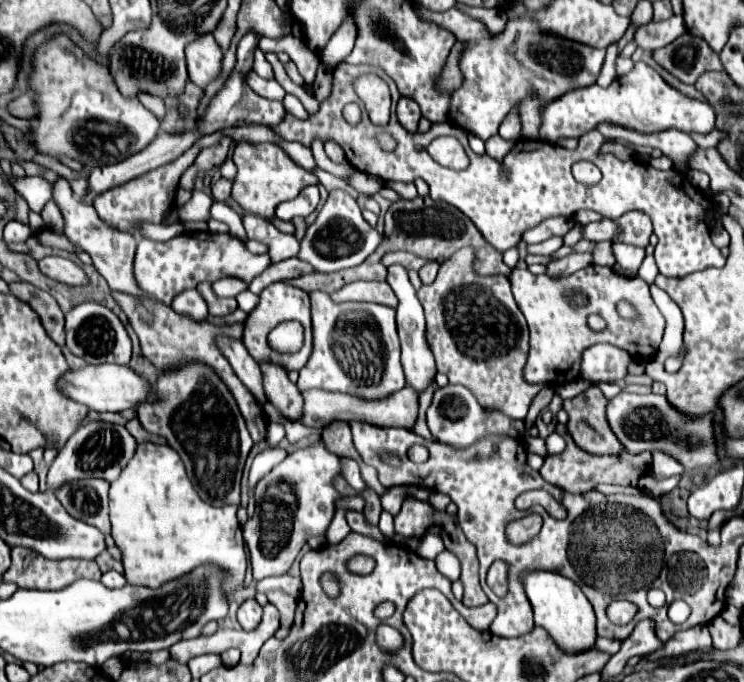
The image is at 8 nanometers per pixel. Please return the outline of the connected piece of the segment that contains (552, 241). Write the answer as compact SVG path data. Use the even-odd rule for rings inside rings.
M553 236L553 238L549 238L549 240L543 240L541 244L529 244L529 246L527 246L527 252L529 252L529 254L549 256L549 254L553 254L557 248L561 248L561 246L563 246L563 238Z

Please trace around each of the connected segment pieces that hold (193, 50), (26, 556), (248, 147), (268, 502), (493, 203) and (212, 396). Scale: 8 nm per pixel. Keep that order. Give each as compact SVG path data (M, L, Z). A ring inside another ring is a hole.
M211 34L197 38L187 46L187 66L189 66L189 78L195 86L201 90L207 88L213 80L219 78L221 74L221 60L223 52L213 40Z
M11 548L13 564L3 574L5 582L15 582L19 588L35 588L35 590L61 590L67 584L71 584L77 578L89 578L89 580L101 580L101 570L97 562L91 560L47 560L45 556L39 556L39 552L31 552L31 548Z
M239 142L233 152L233 162L237 166L237 178L233 182L231 198L245 210L251 210L263 218L273 218L279 202L295 198L305 186L317 184L317 176L301 168L291 160L291 156L277 144L247 144Z
M317 440L301 450L291 452L281 464L277 464L267 476L263 476L255 486L255 514L243 526L243 538L251 554L253 578L261 580L265 576L285 574L295 556L301 552L303 544L307 544L309 536L323 536L337 512L337 502L347 498L335 488L335 478L343 476L343 460L337 454L331 454L323 440Z
M339 64L335 70L333 70L333 92L331 96L321 102L321 108L317 114L309 116L307 120L297 120L293 116L285 116L285 120L275 128L275 132L279 132L283 136L283 140L297 140L305 146L311 144L311 140L317 136L321 142L325 140L335 140L343 150L345 150L345 156L347 160L351 162L351 166L355 166L357 170L361 172L367 172L367 174L373 174L381 180L399 180L399 182L413 182L415 178L423 178L429 188L431 188L431 198L433 200L443 200L455 208L459 208L467 218L471 218L471 222L477 226L477 230L487 238L489 244L493 244L497 250L505 252L509 248L513 248L519 240L521 240L521 232L539 224L541 220L545 218L551 218L551 216L573 216L577 210L581 208L589 208L589 210L595 210L599 214L603 214L605 218L619 218L621 214L629 212L629 210L641 210L641 212L647 212L653 220L653 226L655 226L655 234L659 236L659 244L655 246L655 260L657 260L657 266L659 266L659 272L663 276L669 276L669 278L681 278L681 276L687 276L687 274L693 274L693 272L699 272L699 270L705 270L709 266L715 266L715 268L723 268L725 266L725 258L721 256L719 248L713 244L711 240L711 222L709 222L709 208L711 206L705 206L701 196L699 196L699 190L695 190L689 180L685 178L683 172L677 172L677 170L669 170L669 172L663 172L663 170L657 170L653 168L651 164L643 164L639 160L619 160L615 154L607 152L605 156L599 154L599 148L605 144L605 142L613 142L611 138L605 138L601 132L587 132L579 138L579 146L575 150L567 150L567 148L561 148L557 144L549 144L549 142L543 142L543 140L519 140L517 146L501 160L497 162L495 158L483 154L483 156L477 156L471 152L469 144L467 144L467 134L461 130L461 128L455 128L453 124L449 122L435 122L431 126L429 132L421 134L421 132L407 132L395 118L395 104L399 100L399 92L397 92L397 86L395 82L389 78L389 76L383 76L383 80L389 84L391 88L391 96L393 96L393 108L391 108L391 120L389 120L389 128L385 126L387 132L393 134L393 138L397 140L397 148L387 154L379 148L379 144L375 142L375 132L379 130L379 126L371 124L371 120L367 120L367 114L363 114L363 120L359 126L349 126L345 120L343 120L343 106L349 104L349 102L357 102L363 110L363 102L359 100L359 96L355 96L355 88L353 88L353 78L355 76L361 76L363 72L371 72L369 66L351 66L351 64ZM437 136L455 136L467 156L469 156L469 166L461 172L457 170L451 170L451 168L445 168L441 164L437 164L425 150L425 146L431 144L433 138ZM579 160L587 160L587 162L593 162L603 178L595 184L595 186L587 186L587 184L581 184L573 178L571 174L571 166Z
M187 364L177 370L163 372L155 382L155 390L161 400L157 404L141 404L137 408L143 428L149 434L163 436L181 456L191 484L207 504L239 506L241 474L253 440L227 386L215 372L211 372L209 366Z

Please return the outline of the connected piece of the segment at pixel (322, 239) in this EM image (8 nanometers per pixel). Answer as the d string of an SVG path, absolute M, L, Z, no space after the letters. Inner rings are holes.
M333 190L329 192L329 198L317 220L307 228L297 258L307 260L307 264L311 264L317 272L337 272L365 262L367 256L371 256L381 244L381 240L383 236L377 234L377 230L371 228L361 216L357 200L343 190Z

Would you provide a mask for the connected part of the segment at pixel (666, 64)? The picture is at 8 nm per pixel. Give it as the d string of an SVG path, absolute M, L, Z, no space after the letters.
M683 34L665 48L653 50L653 60L683 84L695 84L703 72L723 70L719 54L715 54L703 38L693 34Z

